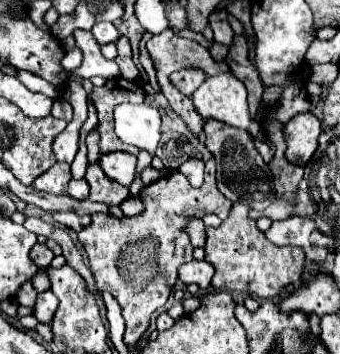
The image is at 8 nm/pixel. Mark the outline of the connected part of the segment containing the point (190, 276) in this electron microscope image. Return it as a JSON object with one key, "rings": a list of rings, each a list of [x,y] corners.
{"rings":[[[191,261],[191,263],[183,263],[179,267],[179,279],[183,283],[197,283],[201,289],[207,289],[213,277],[213,267],[207,261]]]}

